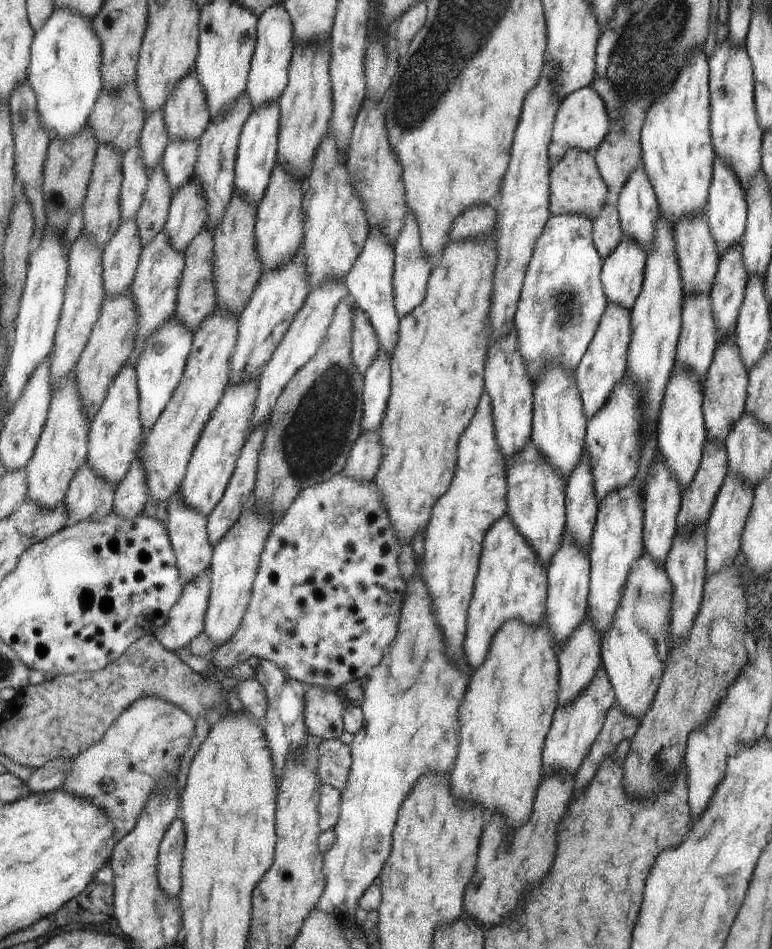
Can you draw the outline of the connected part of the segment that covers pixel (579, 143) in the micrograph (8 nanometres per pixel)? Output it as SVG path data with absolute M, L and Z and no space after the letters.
M582 87L577 91L567 94L556 114L553 124L552 142L549 144L549 164L554 166L564 158L566 151L572 147L593 152L604 142L612 126L605 101L594 92L592 87Z

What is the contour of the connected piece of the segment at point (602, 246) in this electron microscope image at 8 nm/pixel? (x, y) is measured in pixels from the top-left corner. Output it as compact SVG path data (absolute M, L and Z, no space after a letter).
M608 194L605 206L593 221L593 241L603 258L610 256L620 246L622 232L617 199Z

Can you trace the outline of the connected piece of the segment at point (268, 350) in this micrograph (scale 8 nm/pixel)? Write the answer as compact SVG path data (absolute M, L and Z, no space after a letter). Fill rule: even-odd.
M302 247L277 269L270 269L261 275L248 306L240 313L238 344L234 356L231 357L230 381L249 379L250 375L258 375L258 372L261 372L276 350L282 335L288 330L292 319L302 308L310 290L307 252Z

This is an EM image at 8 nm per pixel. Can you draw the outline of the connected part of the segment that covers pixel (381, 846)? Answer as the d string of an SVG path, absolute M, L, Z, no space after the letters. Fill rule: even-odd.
M420 558L416 559L415 575L410 576L410 584L408 584L408 592L406 592L406 602L404 606L404 612L402 618L400 618L400 633L401 636L398 638L398 642L393 644L392 652L390 654L386 653L385 659L381 660L381 663L377 667L373 668L373 672L370 676L367 676L367 684L364 691L364 702L360 708L363 712L363 727L353 734L352 742L349 747L352 749L352 768L349 772L349 778L346 788L341 791L341 805L342 805L342 820L338 819L337 826L334 827L335 841L330 850L324 853L323 861L325 862L325 868L323 872L325 873L325 888L322 891L320 902L318 902L317 907L325 913L330 913L336 918L340 918L343 923L350 923L351 925L356 925L360 923L358 920L358 899L365 894L369 886L376 880L376 877L380 876L384 866L392 854L392 844L393 844L393 832L396 830L397 816L404 802L404 799L408 796L408 793L412 790L416 781L430 770L434 770L433 773L449 773L452 770L454 764L454 758L456 758L456 752L458 752L458 742L461 740L458 738L458 708L460 708L460 700L466 692L466 686L468 686L468 680L470 680L470 672L464 670L462 666L456 666L456 662L448 660L446 658L446 640L443 635L443 630L438 624L438 620L435 619L433 612L433 600L431 599L431 594L429 593L429 586L426 584L425 578L423 577L423 562ZM393 652L408 652L410 660L412 660L412 672L410 676L406 676L406 682L404 684L410 684L406 688L406 692L400 692L398 690L398 682L394 680L394 677L390 674L390 668L392 668L392 660L400 660L396 654Z

